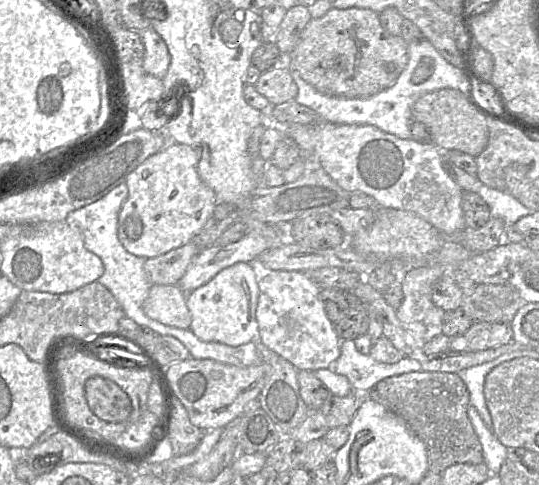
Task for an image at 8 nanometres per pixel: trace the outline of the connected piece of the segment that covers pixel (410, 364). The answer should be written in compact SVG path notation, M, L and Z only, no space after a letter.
M354 340L341 341L341 354L329 367L347 377L353 391L366 394L379 381L403 373L423 371L422 360L416 355L405 356L394 364L381 363L369 354L360 353Z

